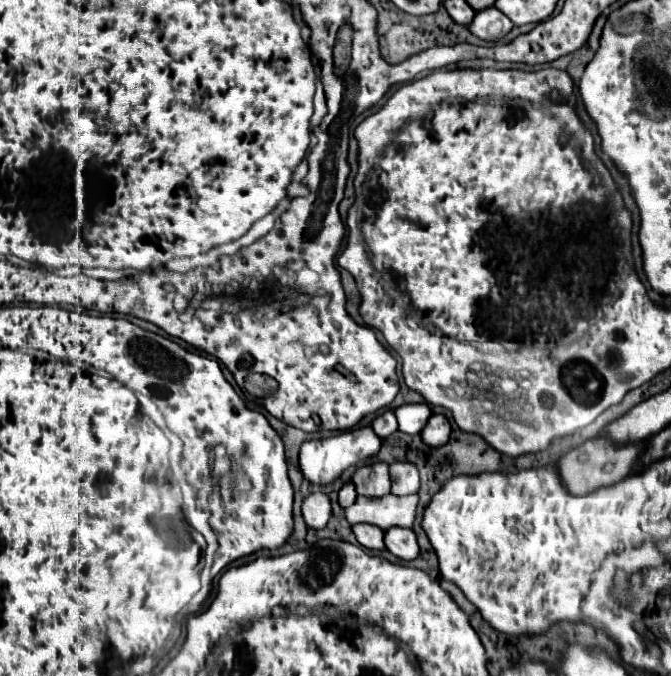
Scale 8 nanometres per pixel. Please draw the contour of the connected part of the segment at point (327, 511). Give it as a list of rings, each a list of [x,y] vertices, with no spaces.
[[[311,493],[303,501],[303,517],[305,523],[313,529],[323,529],[331,517],[331,501],[327,493]]]

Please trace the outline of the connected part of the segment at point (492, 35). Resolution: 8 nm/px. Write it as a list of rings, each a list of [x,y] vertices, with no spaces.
[[[495,7],[479,11],[469,25],[471,33],[485,41],[497,41],[497,39],[505,37],[511,31],[511,27],[513,27],[511,19],[507,15],[503,15],[501,11],[497,11]]]

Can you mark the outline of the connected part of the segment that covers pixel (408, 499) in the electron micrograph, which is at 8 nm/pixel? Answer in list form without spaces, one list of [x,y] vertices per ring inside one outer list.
[[[385,495],[385,497],[357,497],[357,501],[345,509],[345,517],[351,525],[373,523],[381,529],[389,527],[413,527],[417,517],[419,495]]]

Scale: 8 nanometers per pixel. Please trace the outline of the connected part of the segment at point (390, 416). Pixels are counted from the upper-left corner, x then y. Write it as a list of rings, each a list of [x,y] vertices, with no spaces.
[[[387,409],[383,415],[379,415],[379,417],[375,417],[375,421],[373,421],[373,431],[379,435],[379,437],[389,437],[391,433],[395,433],[397,431],[397,419],[395,419],[395,413],[393,413],[393,409]]]

